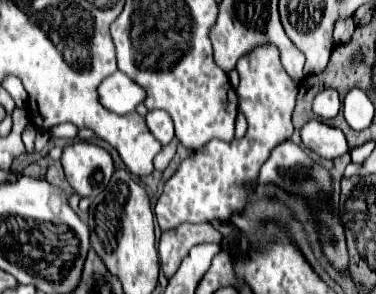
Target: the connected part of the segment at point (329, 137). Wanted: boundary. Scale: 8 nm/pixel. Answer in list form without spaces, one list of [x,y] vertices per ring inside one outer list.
[[[318,119],[308,121],[300,129],[300,137],[302,137],[302,145],[306,149],[314,151],[318,157],[324,157],[324,159],[336,159],[348,151],[344,133]]]

